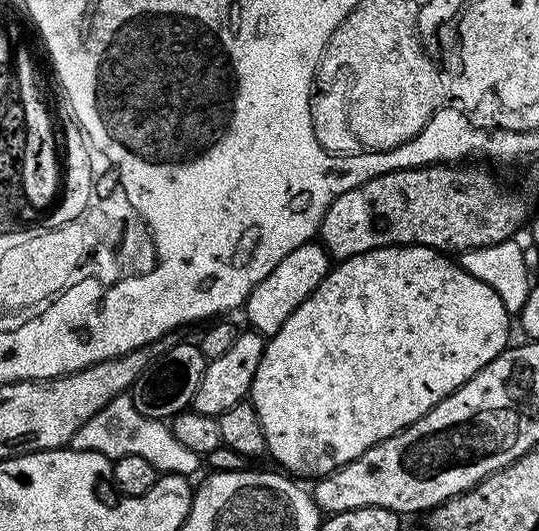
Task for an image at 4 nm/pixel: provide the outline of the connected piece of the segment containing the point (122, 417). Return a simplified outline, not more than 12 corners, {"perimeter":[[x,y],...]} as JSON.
{"perimeter":[[131,398],[107,402],[70,438],[76,452],[147,458],[192,477],[202,457]]}

